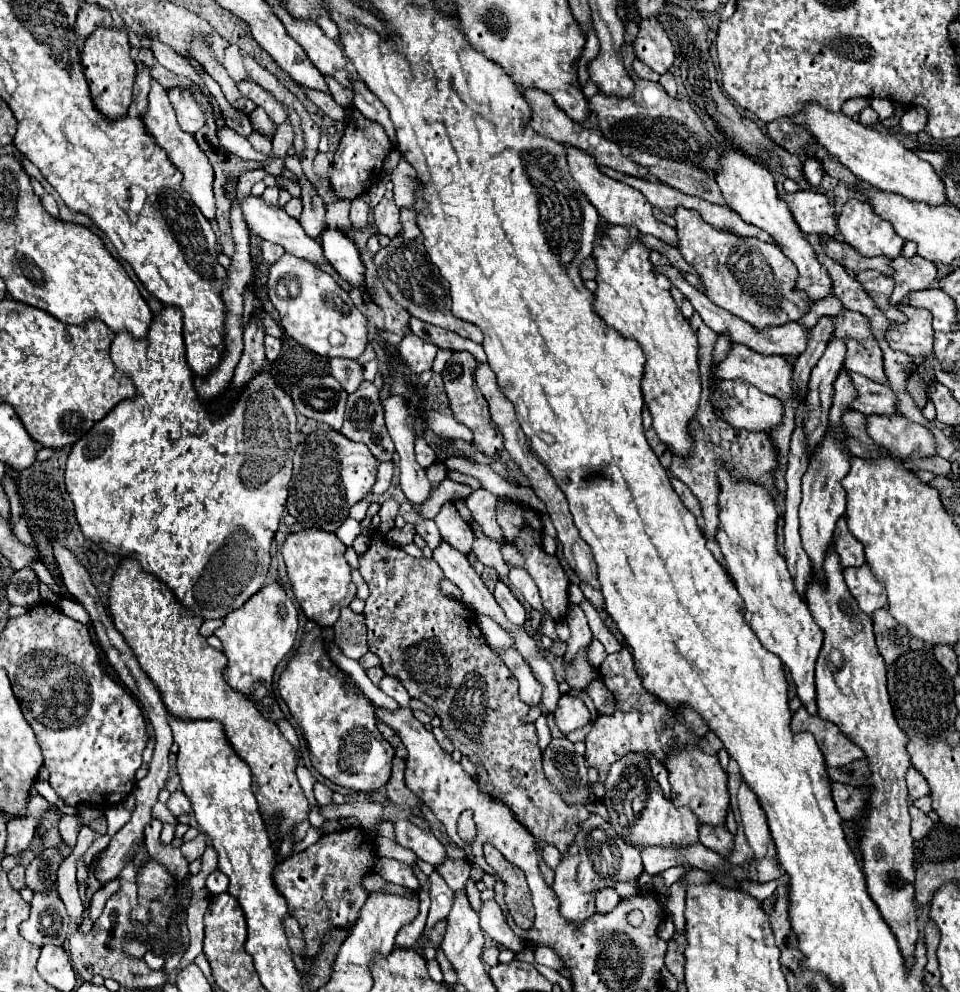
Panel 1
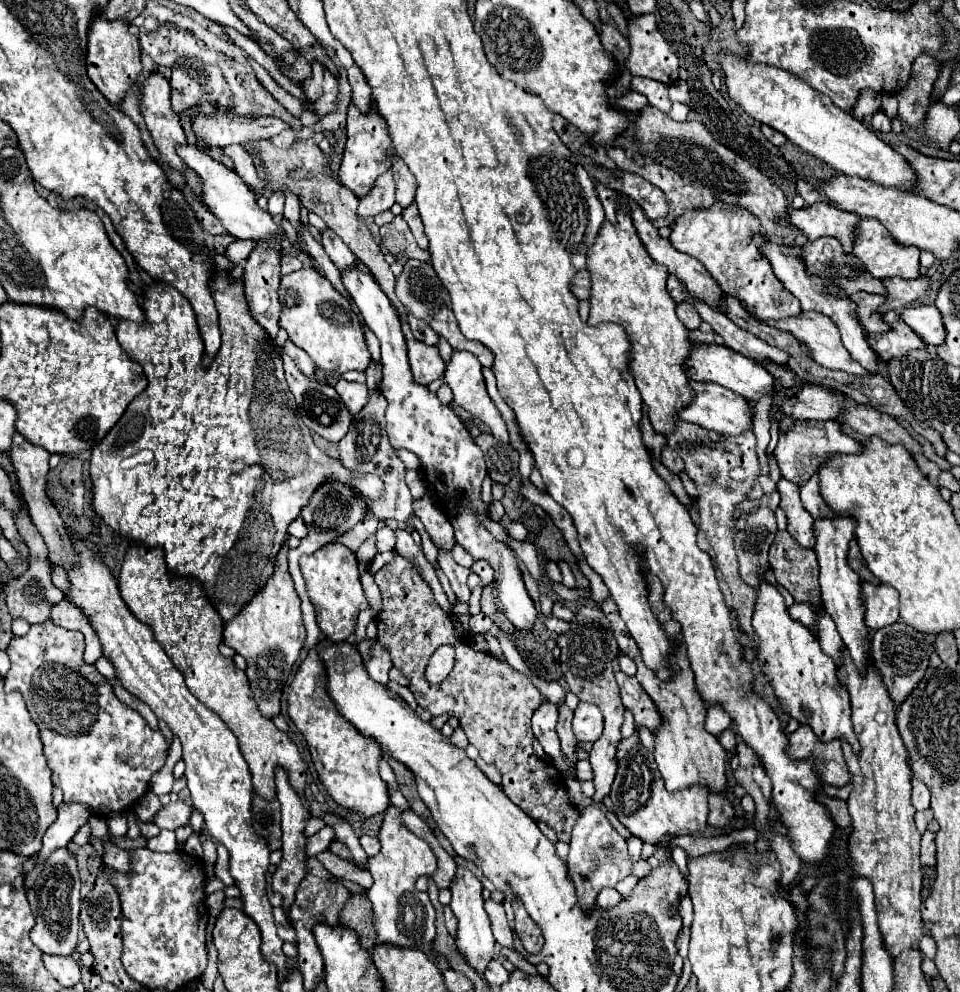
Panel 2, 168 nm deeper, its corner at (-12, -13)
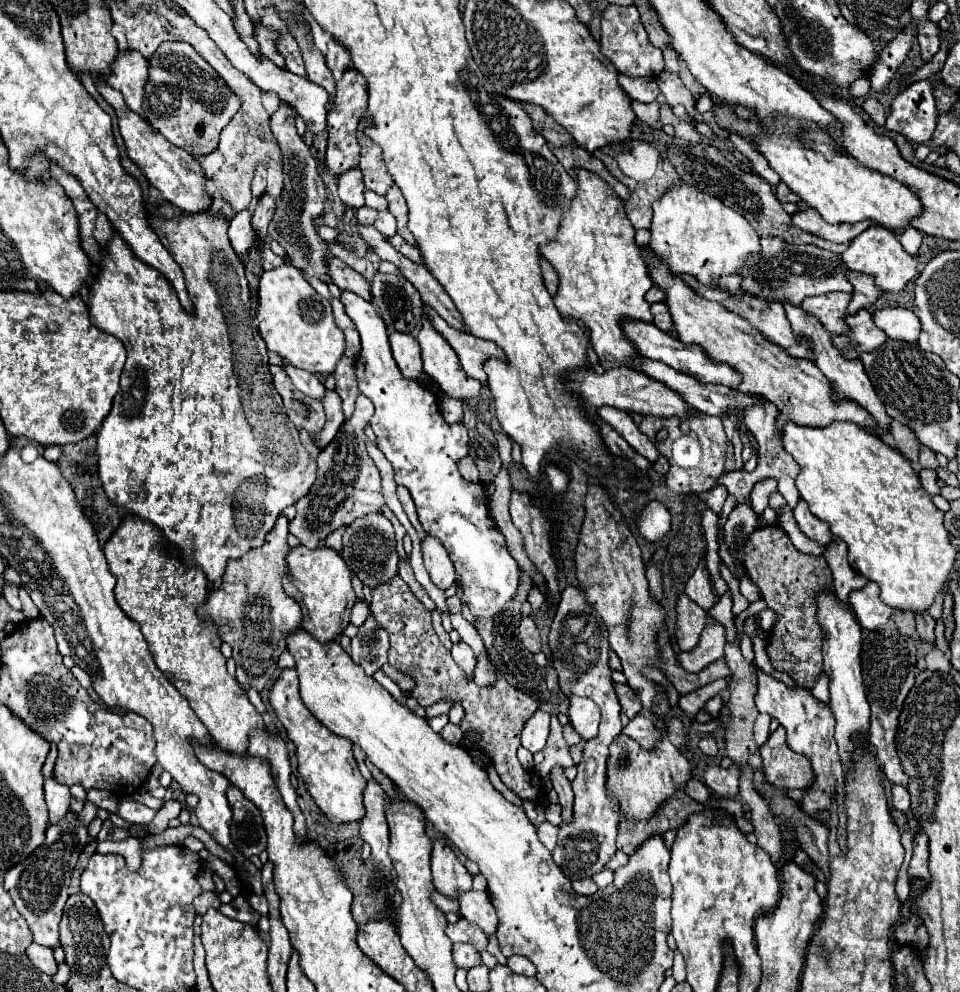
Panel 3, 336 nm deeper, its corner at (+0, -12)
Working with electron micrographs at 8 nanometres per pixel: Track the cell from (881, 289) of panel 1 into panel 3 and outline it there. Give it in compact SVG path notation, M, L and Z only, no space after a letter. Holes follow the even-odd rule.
M829 293L805 299L801 307L805 313L817 317L819 323L825 325L825 331L829 331L831 335L841 335L847 331L843 321L843 317L847 315L847 303L849 303L849 293Z

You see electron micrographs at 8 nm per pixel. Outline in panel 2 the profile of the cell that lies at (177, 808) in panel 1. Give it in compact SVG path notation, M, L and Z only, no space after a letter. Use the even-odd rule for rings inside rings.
M171 802L169 806L163 806L163 810L155 816L155 824L165 830L177 830L191 822L191 806L185 802Z

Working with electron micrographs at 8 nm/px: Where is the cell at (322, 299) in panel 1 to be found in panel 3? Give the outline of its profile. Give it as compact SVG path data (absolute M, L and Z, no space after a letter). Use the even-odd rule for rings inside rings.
M289 263L261 275L257 321L267 349L281 355L289 365L309 373L331 375L337 361L345 353L345 337L333 321L331 303L319 297L305 277Z

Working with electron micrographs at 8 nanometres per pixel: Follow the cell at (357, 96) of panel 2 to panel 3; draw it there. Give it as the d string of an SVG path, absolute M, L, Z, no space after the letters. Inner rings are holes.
M329 39L329 43L327 43L327 53L325 53L325 61L327 61L329 71L331 71L337 79L347 71L349 63L351 63L349 51L345 51L345 47L341 47L341 43L337 43L337 39Z

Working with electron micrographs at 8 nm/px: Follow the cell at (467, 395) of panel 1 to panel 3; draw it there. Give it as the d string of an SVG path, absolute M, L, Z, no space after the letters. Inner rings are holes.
M425 309L421 313L421 319L423 319L423 325L417 335L417 341L423 351L425 373L429 377L433 377L449 397L457 397L457 399L479 397L481 383L471 379L469 375L465 375L465 371L457 359L457 353L433 329L433 325L429 323L429 319L425 315Z

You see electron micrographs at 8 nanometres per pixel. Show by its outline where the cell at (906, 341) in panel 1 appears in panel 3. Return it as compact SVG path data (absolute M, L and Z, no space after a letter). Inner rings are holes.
M865 309L857 311L855 315L847 315L845 323L849 327L849 333L833 337L833 345L845 359L855 359L865 351L875 351L887 339L881 329L873 325L871 313L867 313Z

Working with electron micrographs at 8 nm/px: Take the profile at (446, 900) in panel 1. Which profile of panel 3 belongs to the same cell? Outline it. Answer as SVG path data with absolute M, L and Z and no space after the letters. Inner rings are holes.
M459 919L457 923L449 923L447 927L447 937L453 941L453 943L471 943L477 951L483 951L487 949L487 935L475 925L475 923L469 923L467 919Z

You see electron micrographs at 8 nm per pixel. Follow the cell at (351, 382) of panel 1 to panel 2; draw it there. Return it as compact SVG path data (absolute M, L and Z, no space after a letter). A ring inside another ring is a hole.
M339 378L339 382L335 384L337 394L341 396L341 400L347 404L347 408L351 410L351 414L357 414L369 398L369 390L365 384L359 382L347 382L345 378Z

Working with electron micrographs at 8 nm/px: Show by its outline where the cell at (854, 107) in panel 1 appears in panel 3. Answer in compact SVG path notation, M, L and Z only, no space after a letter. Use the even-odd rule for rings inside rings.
M859 77L853 85L851 85L851 95L853 97L867 97L867 93L869 93L869 79L867 77Z

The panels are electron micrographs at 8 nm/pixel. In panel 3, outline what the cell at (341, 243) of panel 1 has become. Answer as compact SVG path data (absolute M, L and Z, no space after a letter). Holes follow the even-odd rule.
M343 291L341 303L361 337L357 381L359 391L375 405L369 423L377 435L377 447L391 461L395 483L409 489L425 533L439 539L447 549L455 565L455 581L463 587L463 603L475 617L493 617L513 599L519 583L519 565L509 555L505 537L491 521L483 483L465 481L457 469L457 461L469 449L465 425L449 425L439 413L435 393L419 381L401 375L391 357L385 323L373 303L359 299L351 291Z

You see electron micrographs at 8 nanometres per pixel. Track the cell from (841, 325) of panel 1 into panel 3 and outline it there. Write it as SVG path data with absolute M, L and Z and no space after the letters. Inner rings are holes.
M691 275L683 277L683 281L685 281L689 287L693 287L697 295L701 295L701 297L705 297L705 299L711 299L711 301L719 301L721 305L729 307L731 311L739 313L739 315L741 315L743 319L747 319L753 327L757 327L765 337L769 337L769 339L775 341L779 347L783 347L787 355L791 355L791 357L801 357L801 359L811 359L811 355L813 355L811 343L809 343L807 339L803 339L801 343L797 343L797 339L795 339L793 331L791 331L791 325L789 325L789 321L787 321L787 317L785 317L785 309L783 309L781 303L773 303L773 305L769 307L763 299L759 299L759 297L755 297L755 295L749 295L749 293L745 293L745 291L737 291L737 295L729 295L729 291L725 291L723 287L717 287L717 285L701 285L701 283L699 283L697 279L693 279Z

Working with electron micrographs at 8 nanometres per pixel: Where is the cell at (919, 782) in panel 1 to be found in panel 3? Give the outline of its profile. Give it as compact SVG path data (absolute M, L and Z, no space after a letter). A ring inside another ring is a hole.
M893 785L891 805L897 811L907 811L909 809L909 791L905 787L901 787L901 785Z

